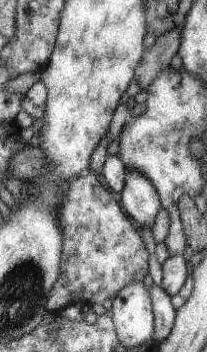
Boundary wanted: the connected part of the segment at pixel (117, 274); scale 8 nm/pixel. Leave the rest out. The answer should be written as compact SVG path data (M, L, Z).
M89 172L73 178L65 191L64 206L60 210L64 224L64 248L61 250L61 282L48 291L45 311L59 314L68 304L98 304L116 298L120 290L131 282L143 280L147 274L147 248L141 236L123 214L113 196Z

